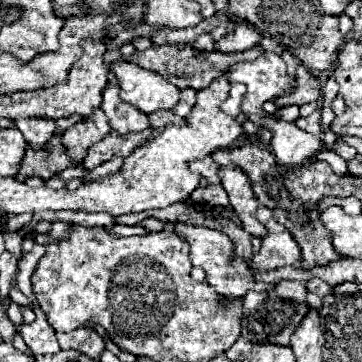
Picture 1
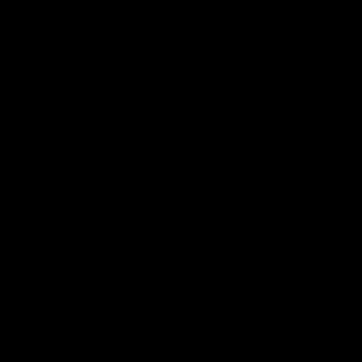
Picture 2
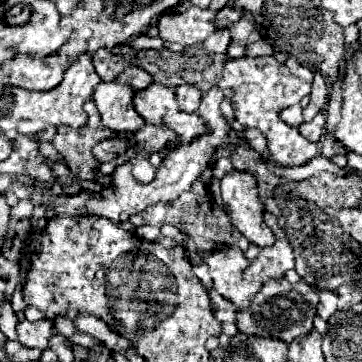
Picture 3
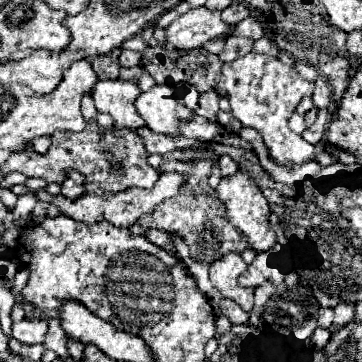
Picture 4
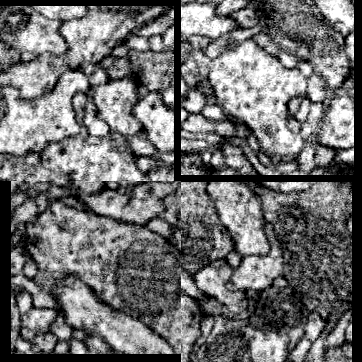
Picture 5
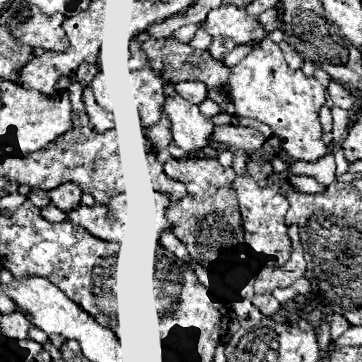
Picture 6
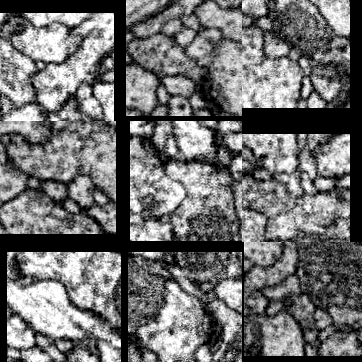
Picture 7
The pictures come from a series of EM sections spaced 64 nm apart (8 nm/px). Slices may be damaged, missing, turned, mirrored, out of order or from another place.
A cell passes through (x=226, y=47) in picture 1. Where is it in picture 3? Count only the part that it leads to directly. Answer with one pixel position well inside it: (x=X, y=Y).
(x=244, y=32)

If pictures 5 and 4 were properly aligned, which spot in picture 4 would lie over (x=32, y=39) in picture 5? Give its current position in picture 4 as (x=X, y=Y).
(x=40, y=33)

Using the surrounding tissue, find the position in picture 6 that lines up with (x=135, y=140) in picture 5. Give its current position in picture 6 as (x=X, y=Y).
(x=154, y=133)

